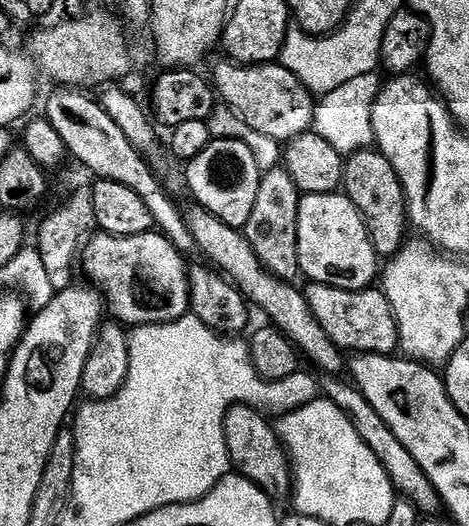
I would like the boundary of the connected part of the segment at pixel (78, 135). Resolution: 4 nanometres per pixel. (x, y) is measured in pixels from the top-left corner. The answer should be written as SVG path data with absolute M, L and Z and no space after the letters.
M55 89L45 101L44 118L55 129L65 145L66 152L79 161L95 177L113 181L137 193L146 208L149 209L154 226L164 235L166 240L174 246L177 252L189 257L196 252L192 234L187 230L187 223L182 210L179 211L168 195L161 191L162 184L138 151L126 140L125 136L109 133L100 123L102 114L98 106L93 104L77 91L69 89Z

